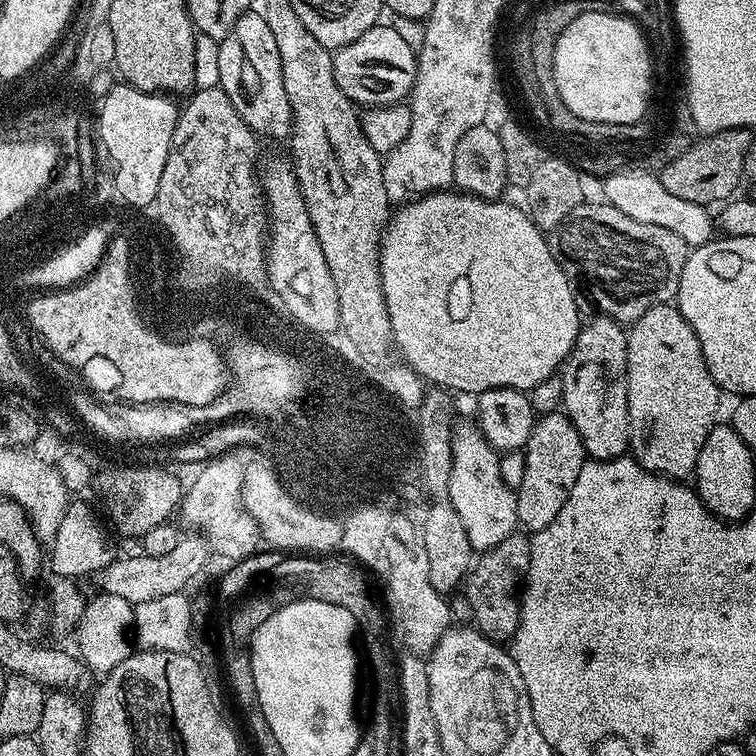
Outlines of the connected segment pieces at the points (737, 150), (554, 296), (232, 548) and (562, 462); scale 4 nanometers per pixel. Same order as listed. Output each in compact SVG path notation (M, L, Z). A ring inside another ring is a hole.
M737 126L734 131L716 136L707 143L693 148L692 152L677 160L676 164L666 166L658 173L662 186L666 186L667 192L675 194L677 198L683 198L685 202L698 202L705 206L719 205L727 202L737 195L736 186L740 178L745 175L748 159L744 147L748 140L754 138L753 133Z
M459 190L427 192L416 200L399 205L380 238L380 281L388 307L393 345L397 349L400 347L400 352L404 355L403 363L411 367L419 377L435 387L451 390L453 393L479 394L491 388L530 390L538 386L538 382L557 375L558 369L571 354L576 336L582 327L580 312L576 309L576 296L572 293L573 281L560 269L560 263L554 258L552 245L546 239L545 233L537 228L523 207L515 208L512 204L504 203L503 199L483 200L481 196L472 196Z
M228 454L203 469L204 480L196 480L192 489L187 489L183 501L184 520L193 524L206 537L209 545L224 548L232 556L247 552L249 556L257 551L256 543L261 543L262 529L256 525L256 519L246 509L240 499L240 488L244 484L244 464L235 460L235 455ZM201 528L201 529L198 529Z
M563 411L539 417L522 451L526 458L526 474L522 478L522 486L515 489L516 519L521 529L529 528L529 533L535 534L546 530L546 526L550 526L550 522L558 518L562 506L566 506L566 498L570 498L570 490L574 490L574 482L578 482L578 470L582 470L586 453L578 430L574 430L574 422L570 422L570 418Z

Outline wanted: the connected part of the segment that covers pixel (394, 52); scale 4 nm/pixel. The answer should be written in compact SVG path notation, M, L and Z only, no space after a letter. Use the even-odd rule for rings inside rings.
M381 22L366 30L362 38L354 38L354 42L335 49L334 82L338 82L338 90L357 106L377 108L383 104L399 104L409 99L416 81L416 53L396 27Z

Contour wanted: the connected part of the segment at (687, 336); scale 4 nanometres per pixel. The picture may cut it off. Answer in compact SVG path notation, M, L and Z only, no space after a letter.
M672 302L646 310L642 318L632 321L627 334L626 402L630 455L647 472L655 472L658 476L691 477L696 471L696 459L702 450L702 442L706 442L710 430L718 423L716 415L720 412L720 396L722 397L722 389L716 385L706 366L698 334L694 334L690 322L686 322L684 315Z

